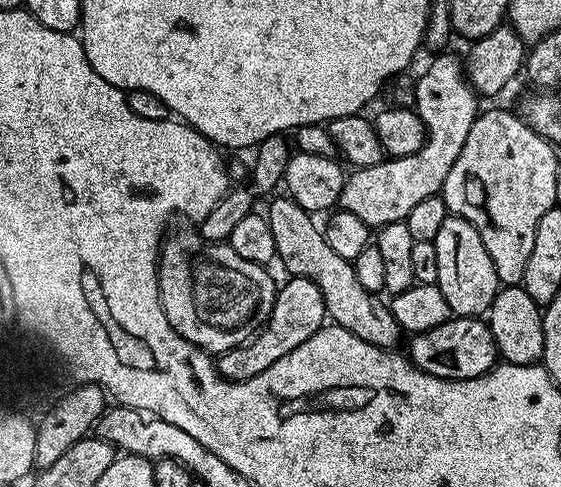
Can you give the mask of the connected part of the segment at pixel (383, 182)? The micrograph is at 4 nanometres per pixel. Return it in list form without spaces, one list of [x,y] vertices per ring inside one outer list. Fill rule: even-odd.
[[[437,54],[433,58],[436,60],[421,73],[420,79],[418,75],[414,83],[414,110],[424,122],[426,136],[422,149],[401,159],[385,158],[383,163],[373,167],[355,168],[344,180],[339,206],[354,213],[354,217],[359,217],[361,221],[366,221],[369,229],[405,222],[414,205],[443,192],[446,177],[450,169],[454,169],[454,161],[458,161],[462,145],[466,145],[470,125],[474,125],[476,116],[482,110],[481,100],[468,83],[465,64],[448,54]]]

